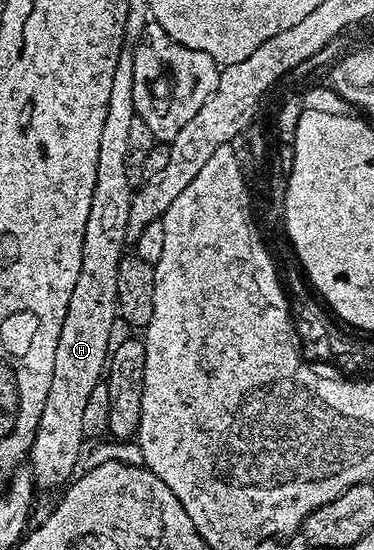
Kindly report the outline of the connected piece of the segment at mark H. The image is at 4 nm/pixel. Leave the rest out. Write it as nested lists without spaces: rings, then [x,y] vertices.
[[[125,52],[120,55],[120,63],[114,72],[110,108],[106,110],[102,141],[98,144],[98,176],[94,180],[90,220],[86,220],[86,236],[82,240],[82,268],[78,272],[78,284],[74,284],[74,292],[70,296],[70,308],[66,308],[62,336],[58,336],[58,352],[54,352],[54,380],[50,380],[50,396],[46,396],[46,408],[42,408],[30,455],[32,480],[40,492],[52,490],[55,486],[63,487],[77,473],[80,445],[86,442],[82,415],[90,401],[90,392],[101,385],[110,361],[110,328],[118,316],[118,264],[126,257],[124,242],[129,241],[128,221],[134,179],[128,168],[128,141],[131,125],[136,120],[134,64],[132,54]]]

